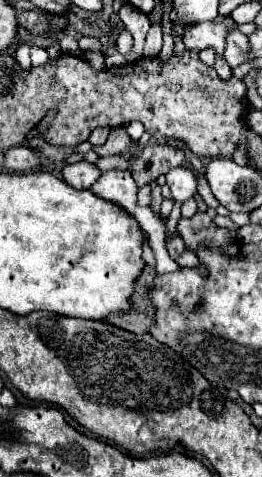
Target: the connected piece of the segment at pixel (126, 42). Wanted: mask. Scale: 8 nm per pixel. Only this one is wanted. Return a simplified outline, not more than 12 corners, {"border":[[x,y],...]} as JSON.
{"border":[[129,31],[119,33],[117,47],[121,55],[133,49],[133,37]]}

